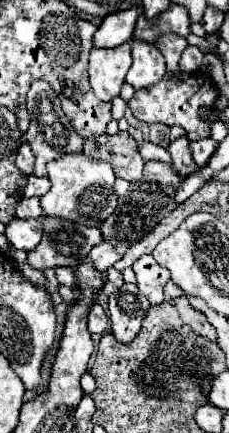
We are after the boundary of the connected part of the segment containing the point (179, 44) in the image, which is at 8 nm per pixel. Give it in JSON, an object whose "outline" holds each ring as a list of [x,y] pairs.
{"outline":[[[169,33],[169,35],[163,35],[155,45],[157,45],[157,49],[163,53],[163,57],[167,61],[167,73],[169,75],[181,73],[179,71],[179,59],[181,59],[183,49],[187,47],[187,41],[183,37],[177,37],[177,35]]]}

